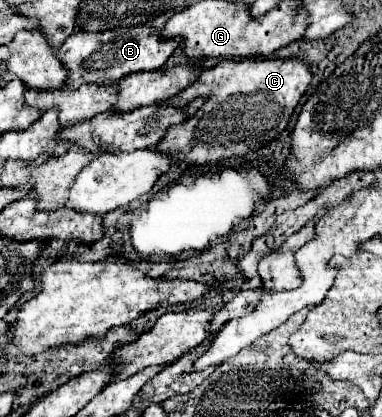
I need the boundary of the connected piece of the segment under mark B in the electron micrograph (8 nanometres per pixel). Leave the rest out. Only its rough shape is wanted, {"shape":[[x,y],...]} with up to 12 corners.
{"shape":[[151,25],[73,33],[67,85],[157,71],[179,47]]}

